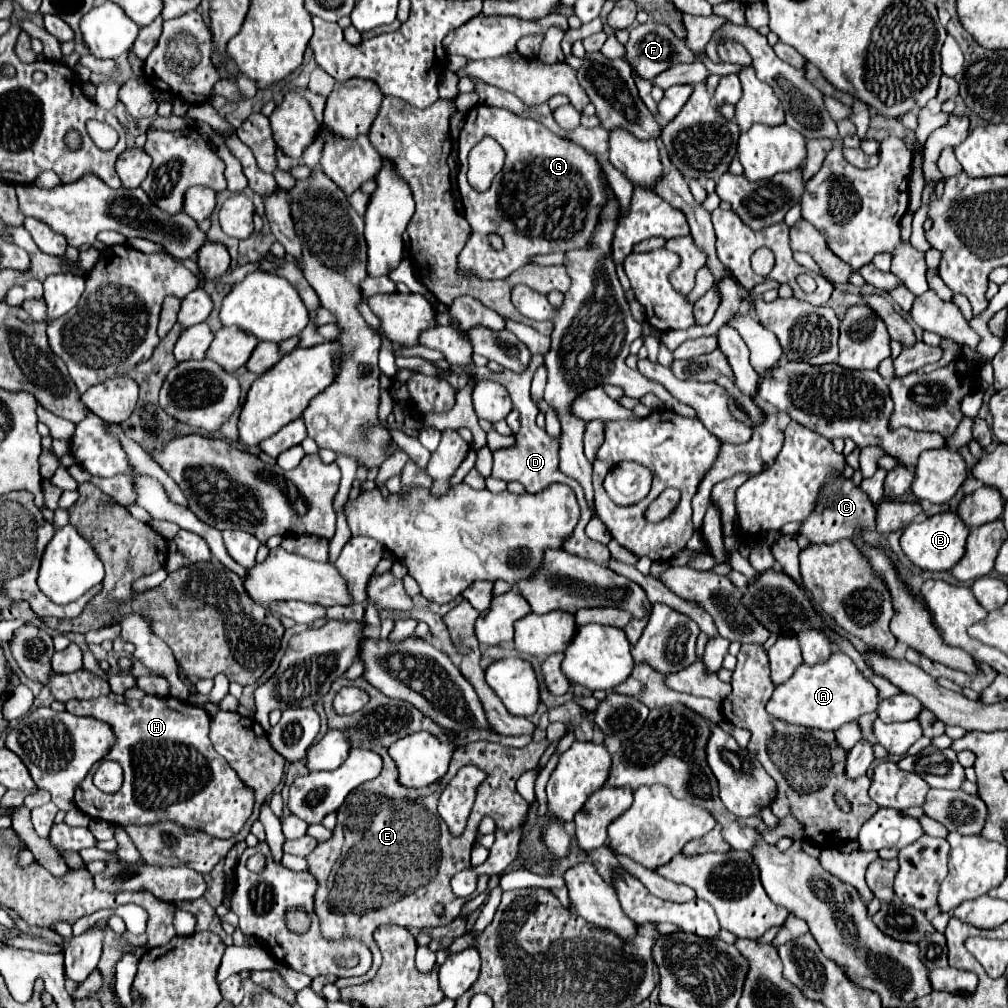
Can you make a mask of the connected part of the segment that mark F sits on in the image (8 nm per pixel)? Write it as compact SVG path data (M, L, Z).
M650 21L630 27L630 39L624 43L624 49L624 59L632 65L634 73L648 81L676 63L698 61L686 47L686 41L678 41L670 29Z

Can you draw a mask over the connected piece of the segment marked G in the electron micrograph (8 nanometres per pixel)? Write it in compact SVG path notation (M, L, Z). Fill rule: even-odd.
M476 105L468 111L466 123L460 131L458 139L458 161L460 161L460 173L458 173L458 191L462 195L464 205L464 217L470 223L470 237L460 253L460 269L464 273L472 271L480 279L505 279L511 273L526 265L536 255L546 255L556 249L562 249L562 253L574 251L574 249L586 248L589 244L596 225L600 221L600 213L606 205L606 191L602 189L602 169L596 159L596 155L584 151L572 141L566 141L552 131L548 131L540 121L526 119L520 115L514 115L500 107L490 105ZM484 137L494 137L506 151L506 165L504 169L494 177L494 183L488 191L476 193L468 185L468 155L472 147ZM488 235L498 235L504 241L504 247L496 251L488 241Z

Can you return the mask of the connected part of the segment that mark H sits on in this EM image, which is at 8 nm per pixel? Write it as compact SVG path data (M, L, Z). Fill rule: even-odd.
M110 693L88 701L70 699L66 711L110 723L116 741L104 759L118 759L124 769L122 789L116 795L106 795L92 783L92 775L100 765L94 763L86 779L76 787L74 797L76 807L88 817L114 825L176 821L220 839L234 837L244 827L252 813L254 793L238 779L224 757L214 751L208 739L210 715L202 707L174 697L146 695L140 701L132 701Z

